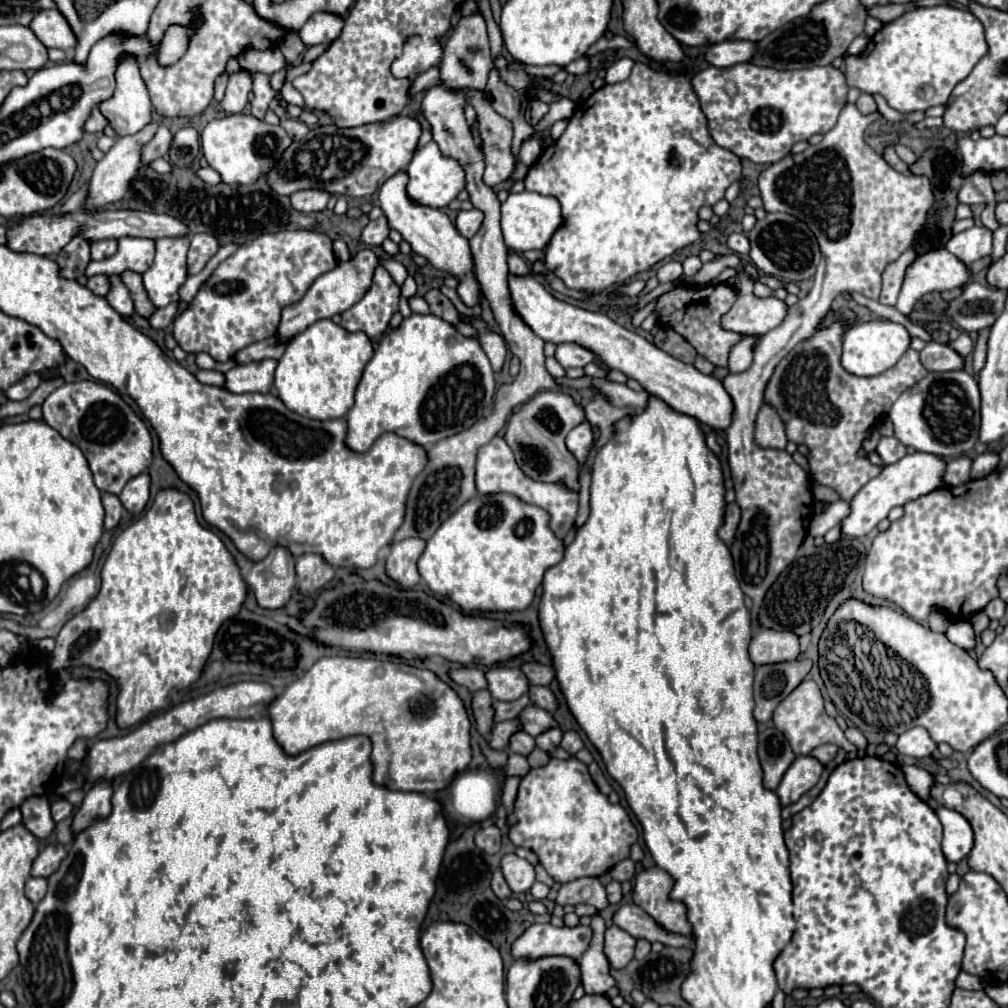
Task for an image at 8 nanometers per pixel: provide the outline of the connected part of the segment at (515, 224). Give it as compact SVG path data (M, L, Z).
M520 192L510 194L502 204L502 234L508 248L516 252L524 250L544 250L554 236L554 232L564 224L564 216L560 204L554 196L542 196L538 192Z

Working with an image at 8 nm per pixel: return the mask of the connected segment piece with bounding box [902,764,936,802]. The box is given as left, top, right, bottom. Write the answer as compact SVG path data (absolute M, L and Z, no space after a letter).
M904 764L902 770L904 770L904 776L906 776L906 782L908 782L910 790L912 790L916 796L920 796L924 802L930 800L930 788L934 786L936 778L934 778L928 770L918 768L918 766L906 766L906 764Z

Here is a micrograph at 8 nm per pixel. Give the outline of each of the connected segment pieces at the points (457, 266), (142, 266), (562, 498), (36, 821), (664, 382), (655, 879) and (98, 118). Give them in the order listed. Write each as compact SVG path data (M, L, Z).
M400 170L392 178L388 178L378 190L378 202L390 222L390 228L398 230L402 234L402 238L410 242L412 250L416 254L424 256L428 262L432 262L438 270L446 270L446 272L454 274L460 280L458 296L462 298L464 304L474 306L480 300L480 286L478 286L474 274L470 272L472 270L472 252L470 252L468 240L454 228L454 224L442 210L414 204L414 200L410 200L410 196L406 192L408 180L410 178L406 176L406 170Z
M122 238L118 240L118 252L102 262L90 262L86 268L86 276L92 278L96 274L122 274L124 270L146 272L154 260L154 240L138 240L138 238Z
M494 436L488 444L484 444L478 450L478 462L476 462L476 488L480 494L492 494L492 492L506 492L506 494L514 494L524 502L536 504L540 508L544 508L552 520L550 526L556 532L556 536L564 538L566 532L572 528L574 520L576 520L576 512L578 512L578 494L570 492L564 484L544 484L544 482L534 482L528 476L524 476L524 472L518 468L518 464L514 462L512 450L508 448L508 444L504 442L502 436Z
M32 796L22 802L22 822L26 828L40 840L46 840L52 830L56 828L56 822L50 814L50 802L46 796Z
M510 276L510 292L514 310L520 314L520 318L544 340L552 344L562 342L574 342L582 348L596 354L596 358L606 366L620 370L628 378L634 378L640 382L640 386L650 392L652 396L662 398L670 408L698 418L702 424L714 428L714 430L726 430L732 422L734 404L730 400L730 394L724 390L722 382L714 376L706 376L698 372L692 364L684 364L678 358L672 358L664 350L656 348L646 338L638 336L632 330L622 328L614 320L608 318L604 312L590 312L578 306L572 306L564 300L554 298L538 280L532 276Z
M654 866L636 876L634 884L634 904L646 910L660 926L676 934L690 934L690 922L686 916L686 904L670 900L670 890L674 878L662 868Z
M98 108L92 110L92 116L86 122L86 132L102 132L108 126L106 116L102 116L102 112Z

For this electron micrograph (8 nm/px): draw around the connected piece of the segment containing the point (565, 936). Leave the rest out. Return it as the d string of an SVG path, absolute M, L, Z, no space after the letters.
M532 924L512 944L512 958L538 960L542 956L570 956L580 960L588 948L592 930L588 926L556 928L552 924Z

